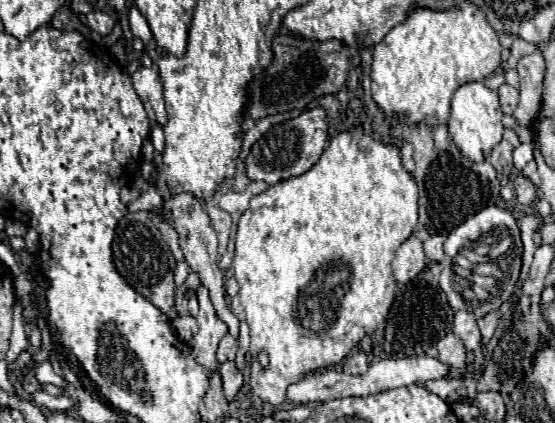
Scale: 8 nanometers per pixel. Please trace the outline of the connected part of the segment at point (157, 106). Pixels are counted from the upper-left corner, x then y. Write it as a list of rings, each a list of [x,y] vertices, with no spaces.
[[[140,67],[136,71],[136,75],[132,75],[134,81],[134,89],[138,93],[138,97],[142,99],[150,123],[152,125],[166,125],[166,109],[164,109],[164,97],[162,97],[162,81],[158,77],[156,69],[148,69],[148,67]]]

